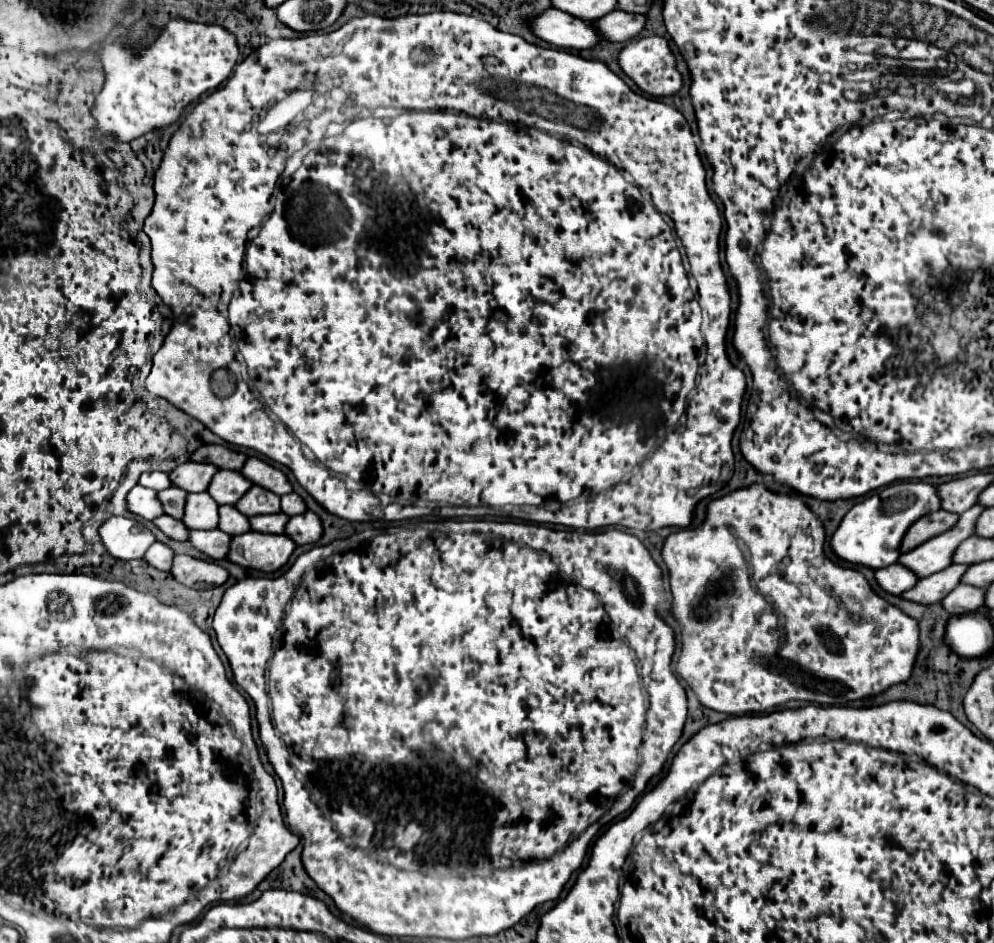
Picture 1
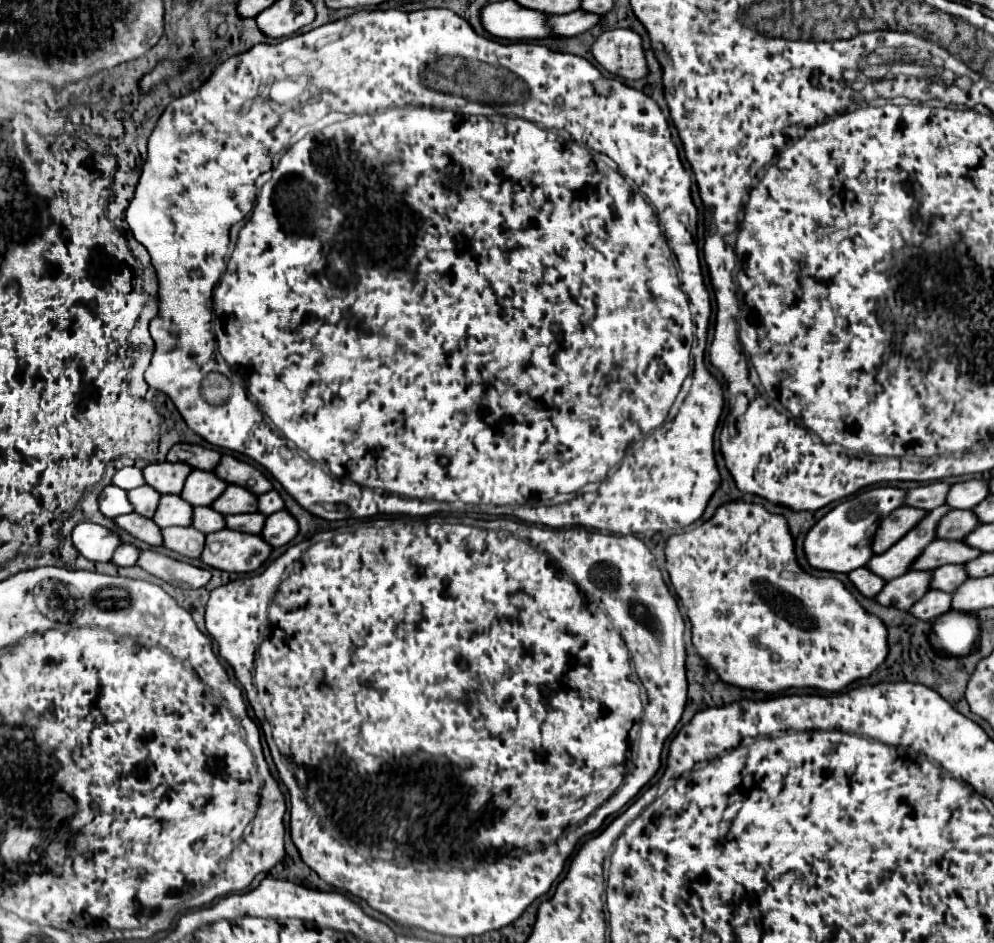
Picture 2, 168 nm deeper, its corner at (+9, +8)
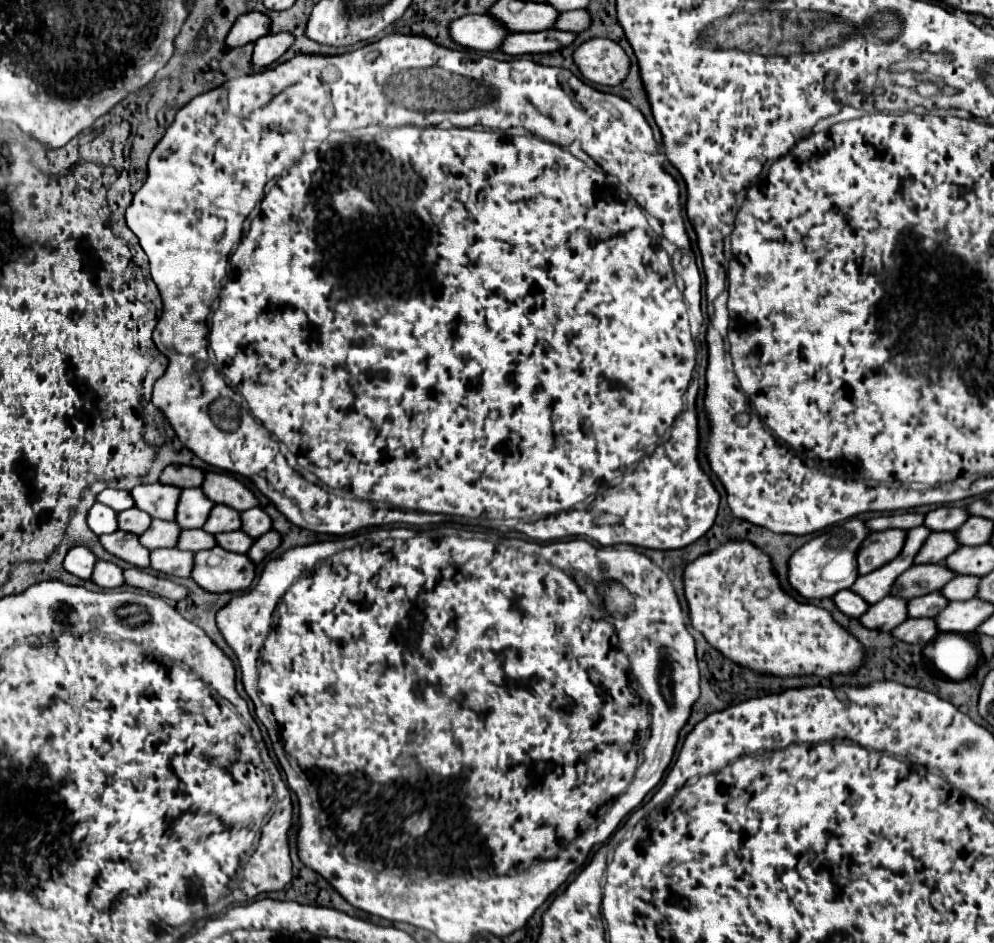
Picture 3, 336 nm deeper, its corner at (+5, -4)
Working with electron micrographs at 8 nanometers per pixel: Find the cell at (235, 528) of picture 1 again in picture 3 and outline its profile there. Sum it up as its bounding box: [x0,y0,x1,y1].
[178,528,216,552]

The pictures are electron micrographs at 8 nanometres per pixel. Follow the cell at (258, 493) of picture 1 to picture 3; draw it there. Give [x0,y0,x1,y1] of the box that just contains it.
[204,504,242,534]

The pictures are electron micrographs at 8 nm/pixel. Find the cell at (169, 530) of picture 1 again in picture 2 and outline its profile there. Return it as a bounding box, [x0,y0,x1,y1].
[114,512,162,546]

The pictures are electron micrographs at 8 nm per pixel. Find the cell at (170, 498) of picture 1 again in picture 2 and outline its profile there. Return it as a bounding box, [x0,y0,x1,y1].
[128,486,158,518]

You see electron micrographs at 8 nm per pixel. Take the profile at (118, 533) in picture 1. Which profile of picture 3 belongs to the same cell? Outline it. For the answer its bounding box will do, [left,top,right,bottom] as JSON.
[64,546,98,580]

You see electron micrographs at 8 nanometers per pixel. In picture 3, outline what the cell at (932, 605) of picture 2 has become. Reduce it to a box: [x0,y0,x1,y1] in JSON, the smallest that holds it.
[892,618,938,644]

